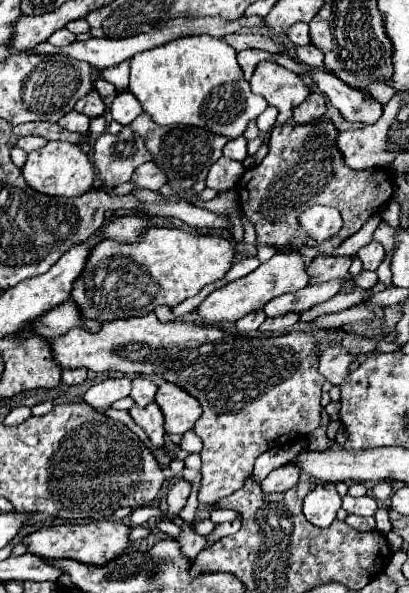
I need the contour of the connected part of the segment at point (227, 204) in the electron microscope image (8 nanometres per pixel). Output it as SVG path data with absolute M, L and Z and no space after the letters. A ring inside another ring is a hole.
M321 116L321 120L313 120L309 124L289 124L289 122L283 126L277 124L271 130L269 154L263 158L263 162L259 166L247 168L245 174L241 176L241 180L237 182L239 198L237 198L235 190L229 190L229 192L221 192L211 202L203 202L201 198L195 196L193 188L173 192L173 188L169 188L169 186L163 186L159 190L159 194L185 198L187 202L193 202L195 206L201 206L201 208L207 208L213 212L227 212L229 218L233 220L233 230L229 230L229 232L233 234L232 238L237 242L243 240L244 234L244 226L237 216L239 200L241 200L241 208L243 208L245 216L255 224L259 242L271 244L271 246L279 248L279 252L285 252L289 246L299 246L297 252L303 254L303 258L307 262L313 260L315 256L319 256L321 252L331 254L331 250L333 250L331 256L353 256L361 246L371 242L373 232L381 220L381 216L375 212L381 210L381 204L385 204L393 196L393 178L385 168L369 168L369 170L349 168L341 160L341 150L337 148L337 142L335 142L337 136L339 136L339 130L333 126L333 122L327 116ZM313 204L333 206L341 212L341 218L343 218L341 230L321 244L317 240L313 240L311 236L307 236L307 232L299 226L301 212Z

